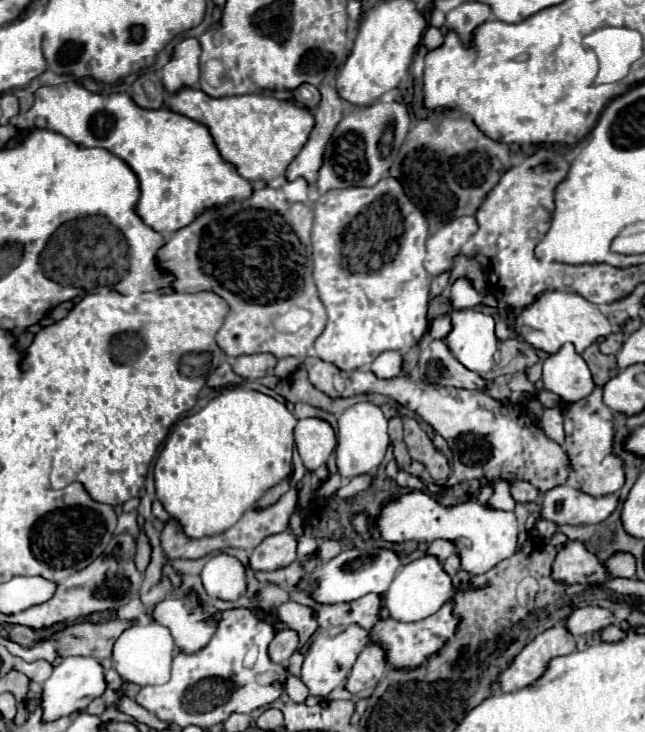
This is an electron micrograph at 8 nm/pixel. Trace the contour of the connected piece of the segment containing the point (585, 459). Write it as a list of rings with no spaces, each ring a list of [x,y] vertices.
[[[595,385],[593,393],[585,397],[585,401],[575,401],[569,403],[563,409],[565,417],[565,451],[571,461],[571,469],[577,475],[579,487],[587,495],[609,495],[617,493],[623,483],[625,483],[625,473],[623,473],[623,463],[611,453],[613,445],[613,413],[611,409],[603,403],[603,391],[599,385]]]

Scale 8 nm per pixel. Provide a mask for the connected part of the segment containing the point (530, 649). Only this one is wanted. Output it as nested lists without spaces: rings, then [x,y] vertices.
[[[563,625],[545,629],[525,645],[525,649],[509,663],[505,671],[499,673],[497,677],[499,689],[503,693],[509,693],[523,689],[525,685],[531,685],[537,677],[541,677],[551,657],[569,655],[573,651],[575,651],[575,639]]]

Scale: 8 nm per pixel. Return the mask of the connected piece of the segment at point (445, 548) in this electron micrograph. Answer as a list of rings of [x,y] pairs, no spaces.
[[[433,541],[429,547],[427,547],[427,553],[425,555],[433,555],[437,557],[441,563],[453,553],[453,545],[449,545],[449,541]]]

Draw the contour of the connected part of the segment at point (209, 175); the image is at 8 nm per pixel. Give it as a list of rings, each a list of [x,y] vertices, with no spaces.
[[[77,81],[41,87],[35,93],[33,107],[27,113],[19,113],[13,121],[13,125],[21,133],[37,129],[37,127],[51,129],[81,147],[103,147],[103,149],[111,151],[113,155],[117,155],[119,159],[123,159],[139,179],[141,195],[139,195],[135,211],[145,225],[149,225],[151,229],[155,229],[161,235],[171,235],[173,231],[189,225],[193,221],[193,217],[197,217],[197,213],[201,213],[209,207],[227,205],[229,201],[241,201],[241,199],[249,197],[249,193],[253,191],[249,181],[243,179],[231,163],[223,161],[207,127],[203,127],[201,123],[197,123],[185,115],[173,113],[169,109],[155,109],[155,111],[141,109],[133,103],[133,99],[127,93],[99,95],[99,93],[87,91]]]

